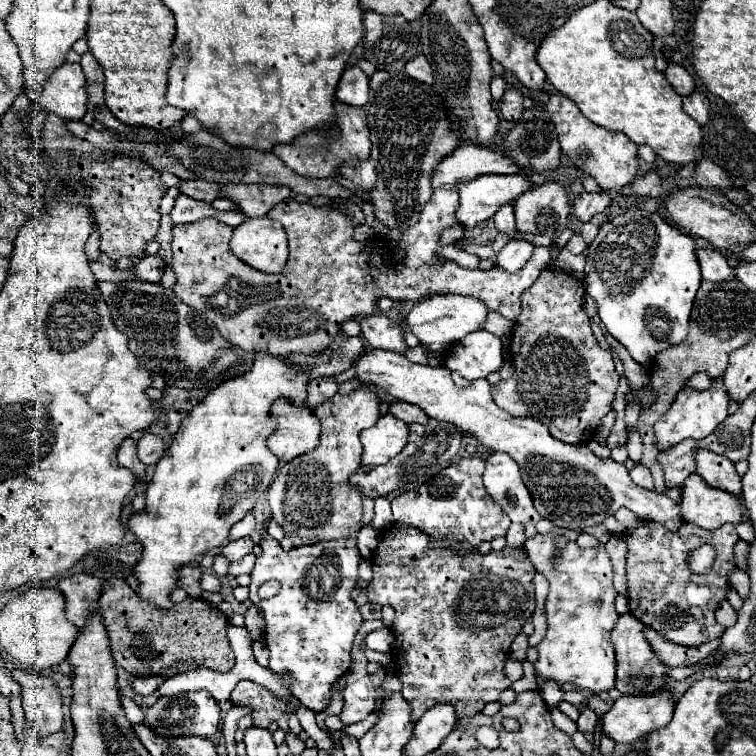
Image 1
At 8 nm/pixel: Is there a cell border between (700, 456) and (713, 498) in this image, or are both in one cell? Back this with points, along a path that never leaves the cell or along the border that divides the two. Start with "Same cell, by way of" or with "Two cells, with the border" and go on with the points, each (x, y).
Two cells, with the border (696, 472), (711, 487), (723, 489), (723, 491), (728, 491), (739, 497)

